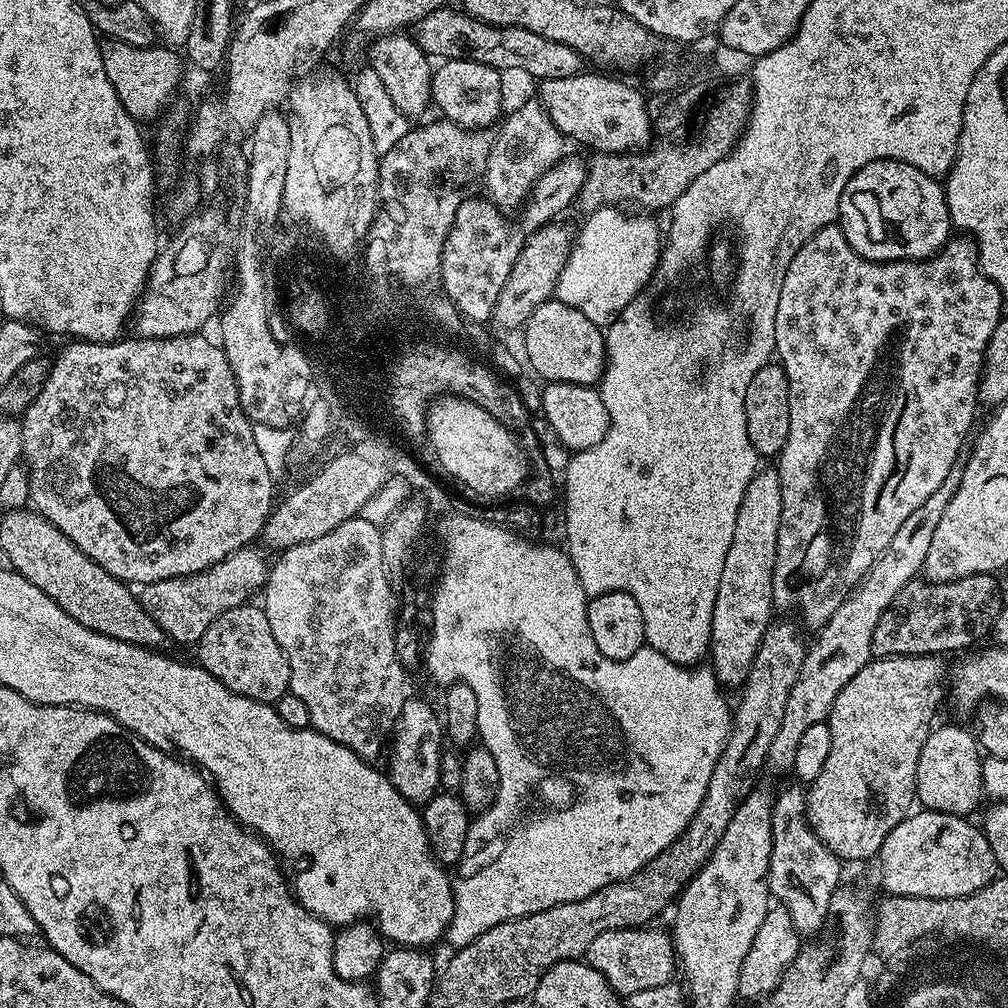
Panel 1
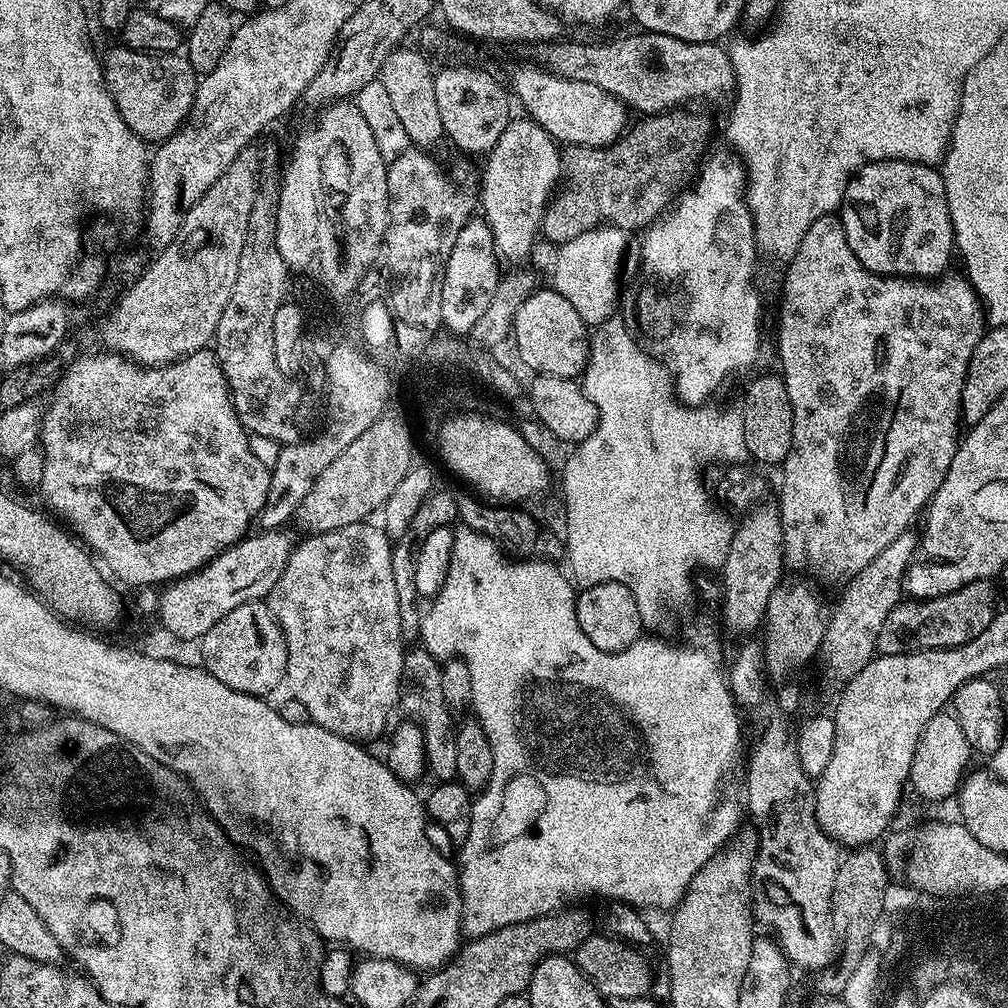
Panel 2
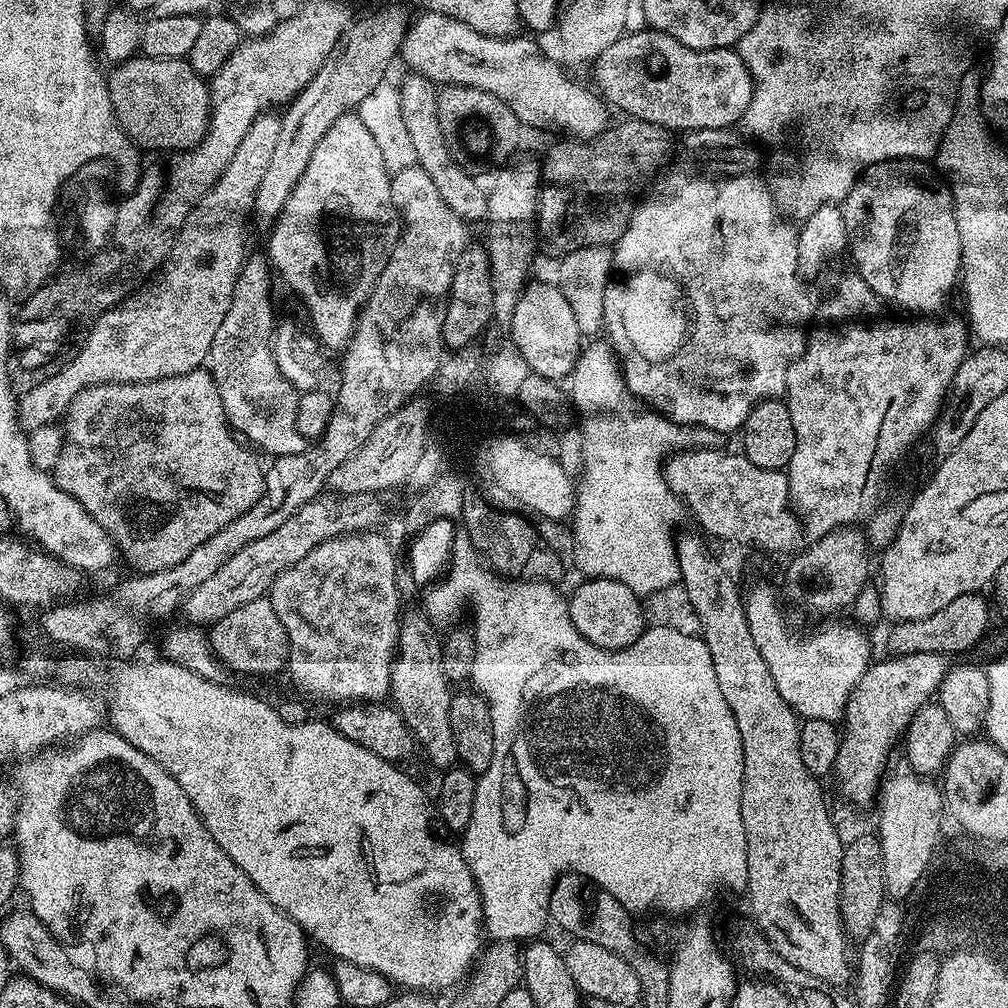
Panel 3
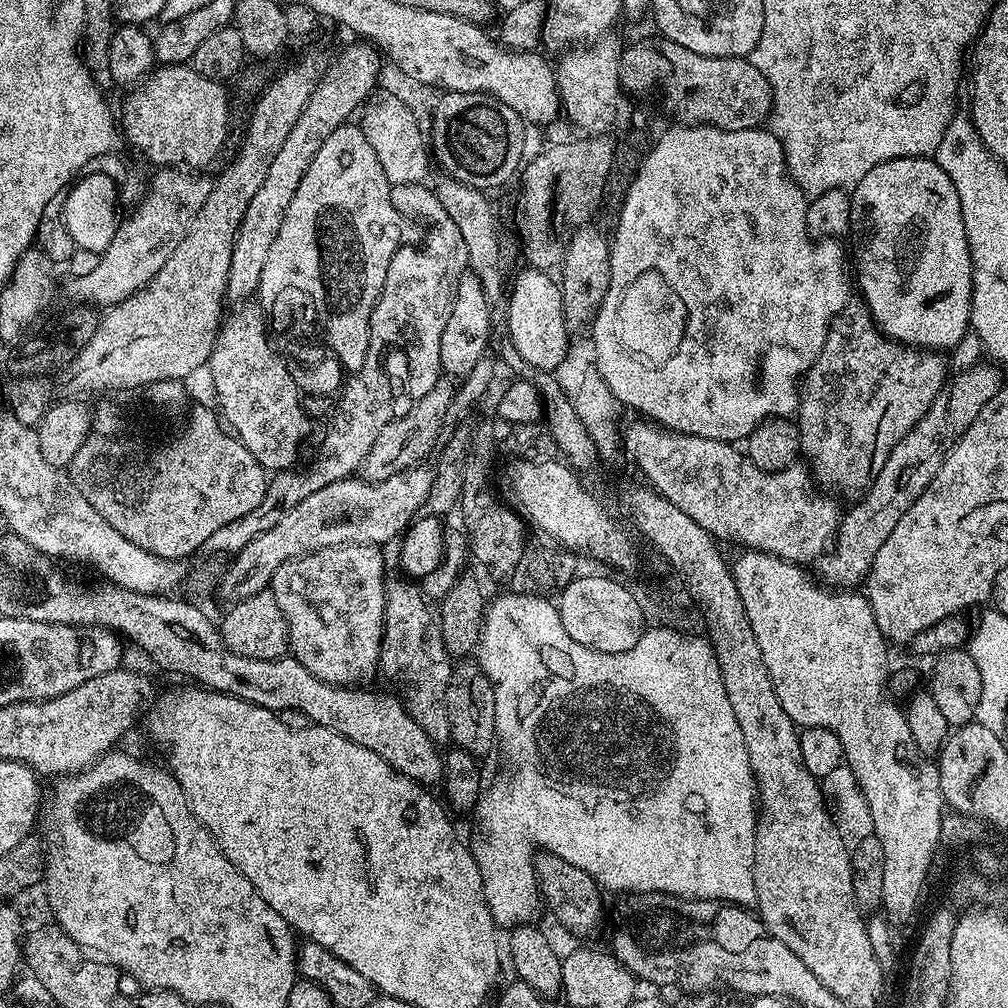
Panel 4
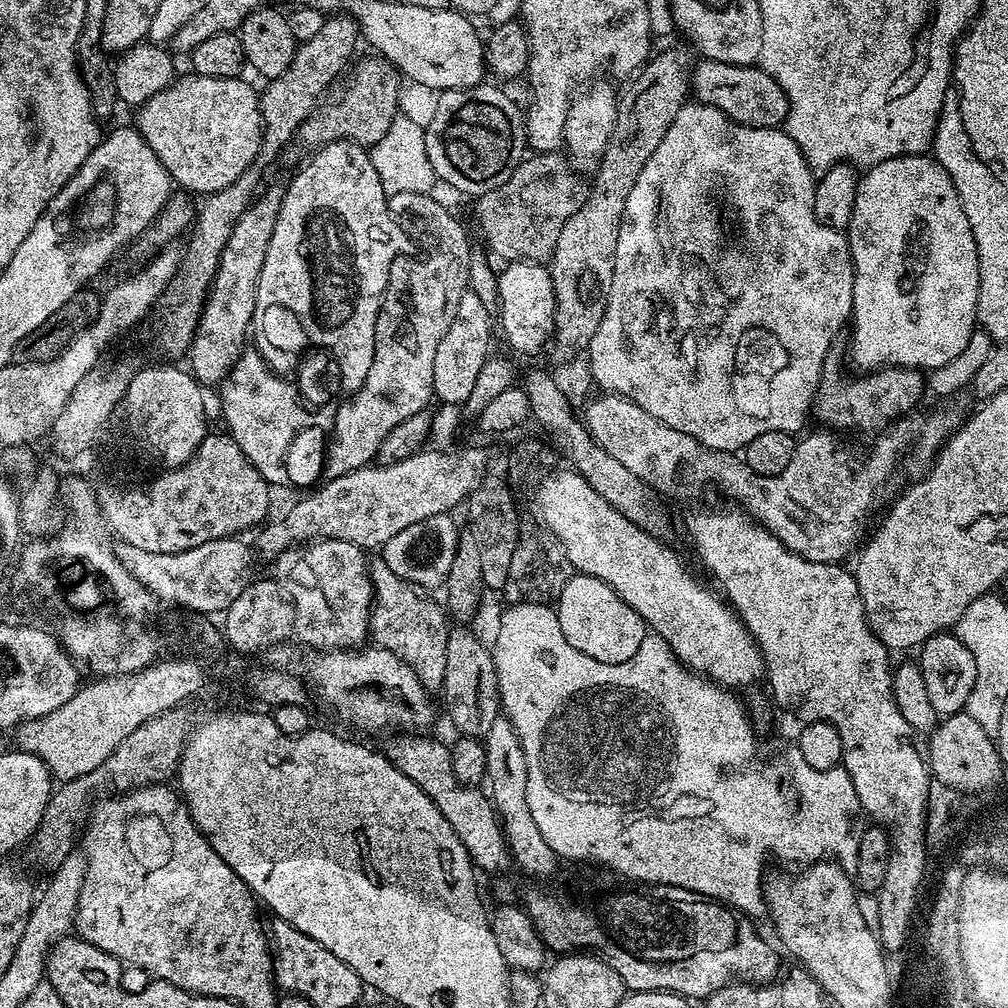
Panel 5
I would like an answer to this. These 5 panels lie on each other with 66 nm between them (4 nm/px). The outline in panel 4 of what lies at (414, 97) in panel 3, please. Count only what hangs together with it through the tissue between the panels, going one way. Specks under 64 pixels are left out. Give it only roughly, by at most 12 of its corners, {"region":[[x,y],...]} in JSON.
{"region":[[449,176],[436,197],[462,234],[490,316],[506,298],[487,195]]}

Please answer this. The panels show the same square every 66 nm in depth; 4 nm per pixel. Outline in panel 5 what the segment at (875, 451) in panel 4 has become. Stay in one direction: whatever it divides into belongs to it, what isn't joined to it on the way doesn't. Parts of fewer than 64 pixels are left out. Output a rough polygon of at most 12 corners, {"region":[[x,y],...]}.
{"region":[[824,359],[811,415],[832,430],[895,422],[926,392],[917,369],[844,376]]}

